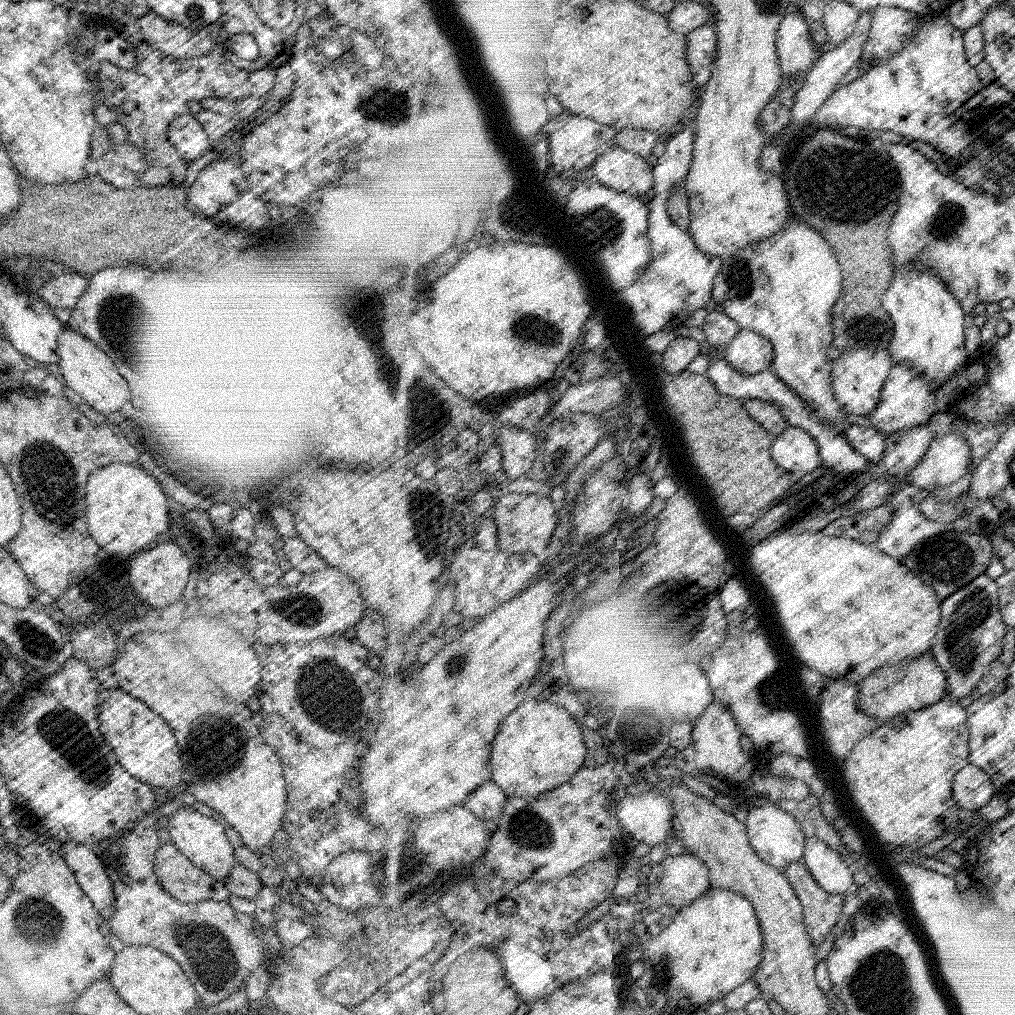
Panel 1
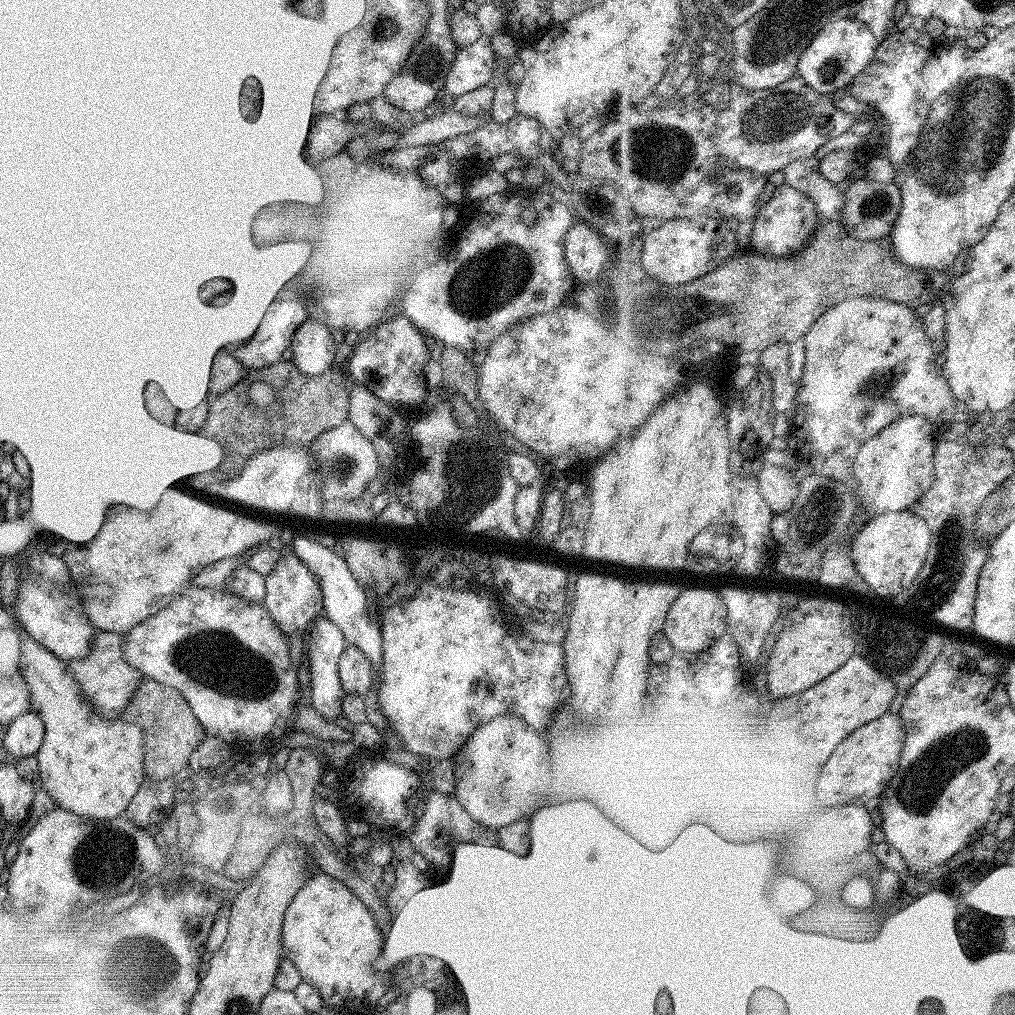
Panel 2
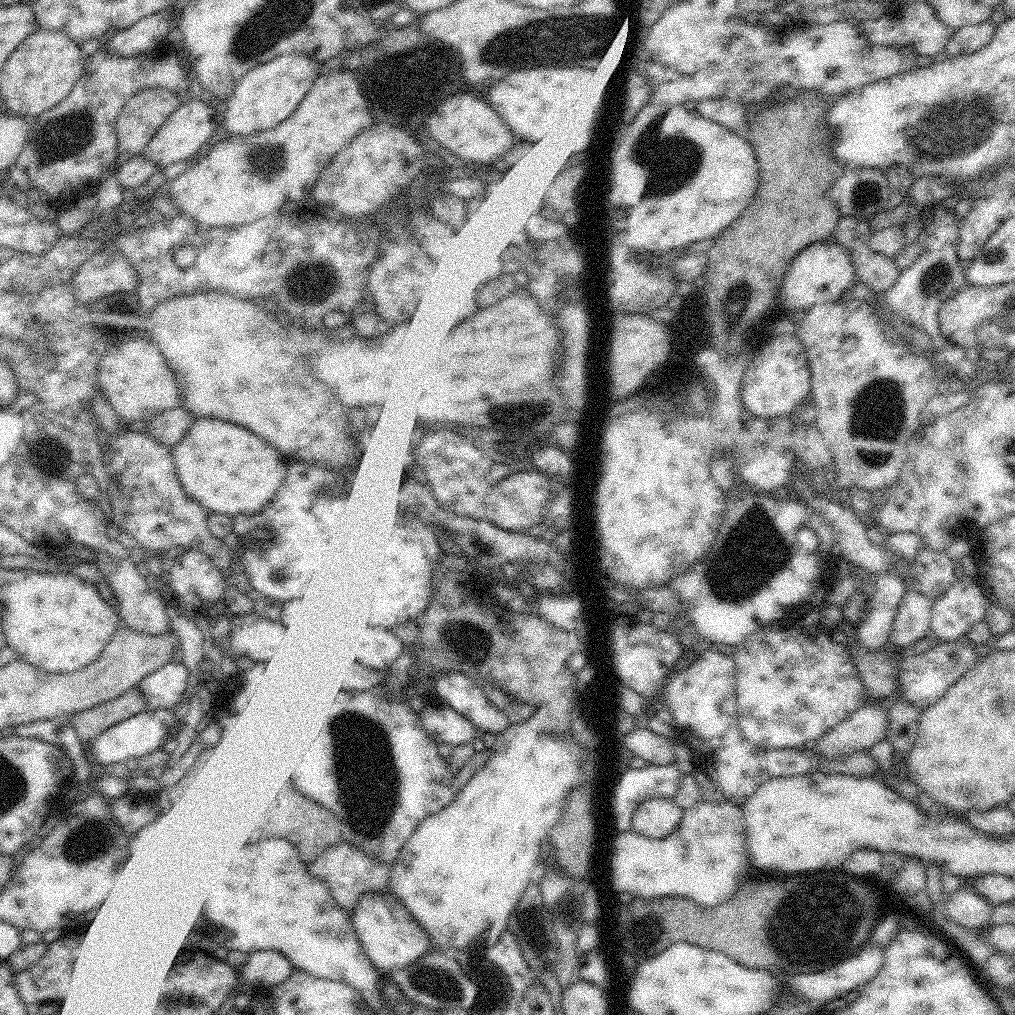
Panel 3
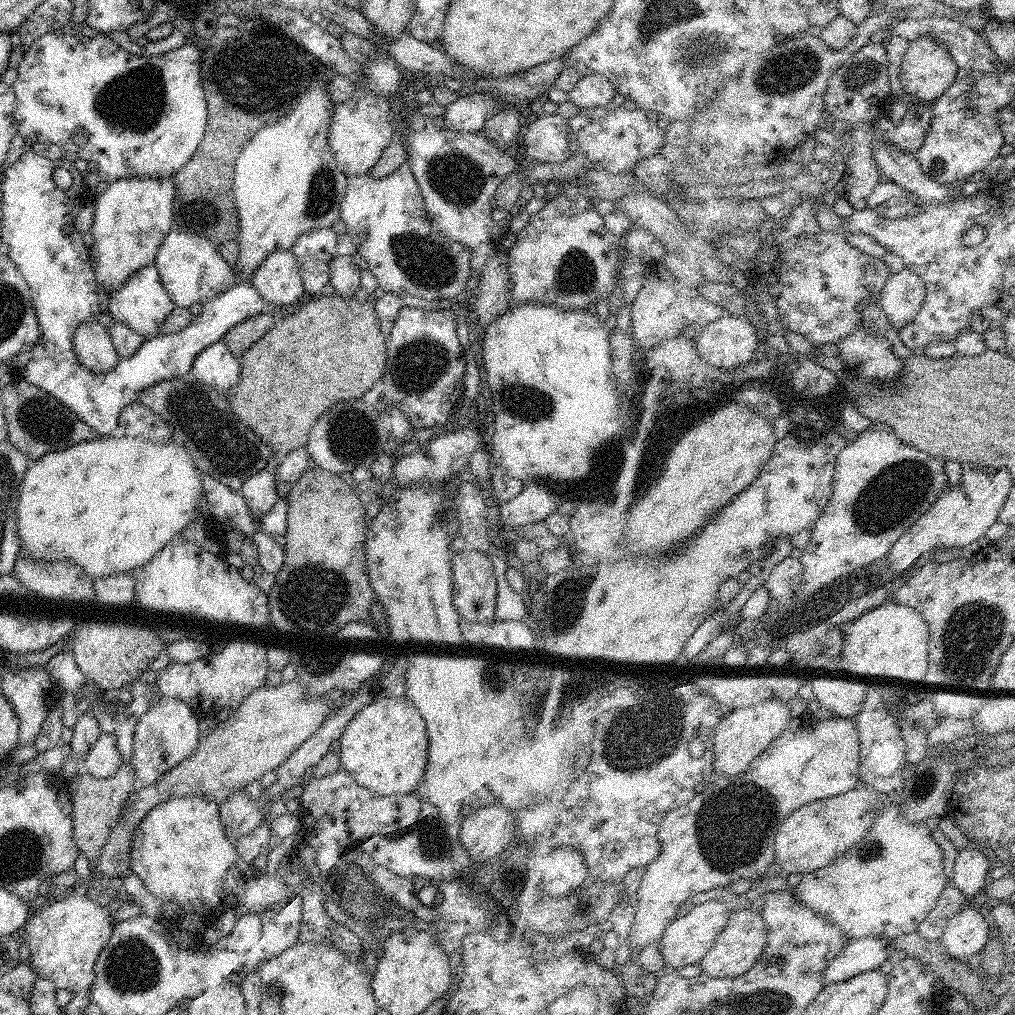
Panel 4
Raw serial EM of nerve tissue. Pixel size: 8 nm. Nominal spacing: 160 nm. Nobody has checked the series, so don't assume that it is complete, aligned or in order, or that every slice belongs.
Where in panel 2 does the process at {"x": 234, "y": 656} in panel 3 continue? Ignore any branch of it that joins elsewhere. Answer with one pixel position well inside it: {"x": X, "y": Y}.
{"x": 326, "y": 645}

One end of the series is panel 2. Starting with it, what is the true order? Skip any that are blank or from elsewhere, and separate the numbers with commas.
2, 3, 1, 4

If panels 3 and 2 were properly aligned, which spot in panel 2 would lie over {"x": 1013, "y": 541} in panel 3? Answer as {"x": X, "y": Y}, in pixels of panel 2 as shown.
{"x": 550, "y": 12}

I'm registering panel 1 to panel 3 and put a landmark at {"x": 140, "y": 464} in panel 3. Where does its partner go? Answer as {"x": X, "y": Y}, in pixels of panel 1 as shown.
{"x": 540, "y": 833}

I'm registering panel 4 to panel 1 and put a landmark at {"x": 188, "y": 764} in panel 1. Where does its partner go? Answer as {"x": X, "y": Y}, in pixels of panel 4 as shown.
{"x": 755, "y": 846}

